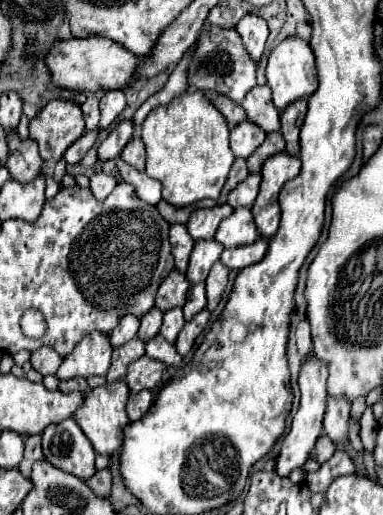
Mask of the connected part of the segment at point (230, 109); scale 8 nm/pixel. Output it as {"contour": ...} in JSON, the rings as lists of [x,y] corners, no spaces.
{"contour":[[[205,91],[205,97],[223,113],[223,117],[227,119],[229,127],[235,127],[237,123],[245,121],[245,109],[237,103],[233,103],[231,99],[225,99],[225,95],[217,95],[217,91]]]}

